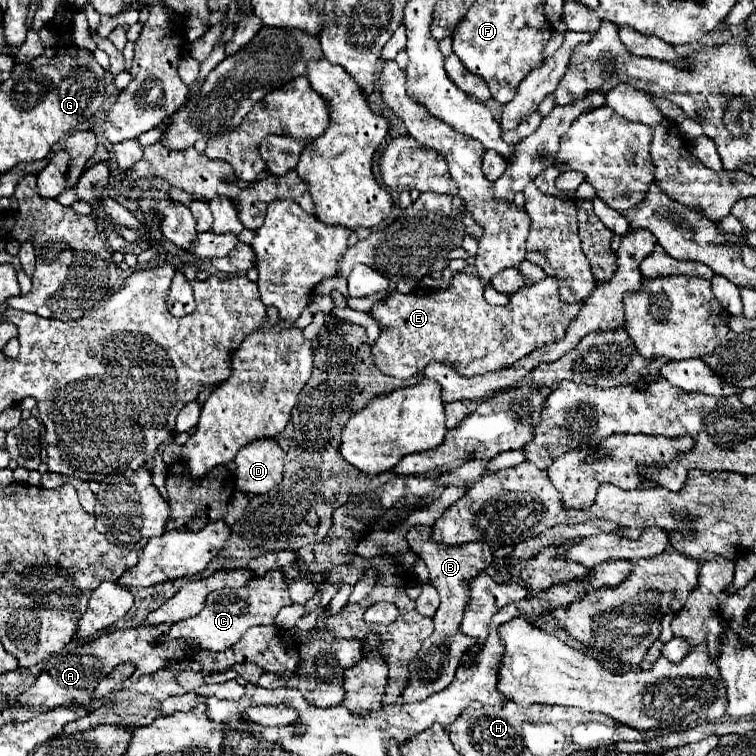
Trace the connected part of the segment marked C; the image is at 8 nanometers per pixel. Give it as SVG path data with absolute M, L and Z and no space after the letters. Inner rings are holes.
M280 568L270 570L266 576L252 578L242 588L222 588L222 590L216 590L214 594L210 594L204 610L188 620L174 624L170 628L170 632L166 634L166 640L176 640L176 638L194 640L206 650L224 652L230 646L234 646L250 626L274 624L274 618L278 616L280 608L290 606L290 604L292 604L292 598L288 594L284 572Z

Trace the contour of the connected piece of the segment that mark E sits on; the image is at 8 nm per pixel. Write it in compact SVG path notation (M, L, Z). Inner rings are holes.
M458 272L454 274L454 282L450 290L416 288L410 294L394 292L386 302L376 304L370 310L370 314L380 326L386 326L386 330L380 332L378 342L372 346L372 354L376 358L376 366L386 376L404 378L404 380L416 376L416 372L422 372L432 362L450 362L466 378L474 374L496 372L506 366L512 366L516 360L524 358L536 348L546 346L546 342L554 342L562 338L562 334L566 332L566 326L570 324L570 318L578 314L578 306L580 304L574 304L574 306L564 304L558 298L556 278L544 278L542 282L534 286L518 290L516 294L510 296L508 306L490 306L484 300L484 282L478 276Z

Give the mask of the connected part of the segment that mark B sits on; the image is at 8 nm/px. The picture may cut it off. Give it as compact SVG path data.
M414 526L406 536L410 548L424 560L430 572L430 584L440 594L440 608L434 614L436 630L430 638L424 640L416 660L410 664L410 686L446 686L454 680L454 672L460 666L466 650L470 650L476 640L468 638L460 632L462 614L466 604L470 602L470 592L466 592L464 584L476 578L492 564L492 550L486 542L474 542L470 546L442 546L432 540L432 526Z

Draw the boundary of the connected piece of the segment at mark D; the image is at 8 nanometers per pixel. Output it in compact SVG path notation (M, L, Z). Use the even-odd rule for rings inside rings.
M258 440L242 448L234 460L236 490L262 496L282 480L286 454L274 440Z

